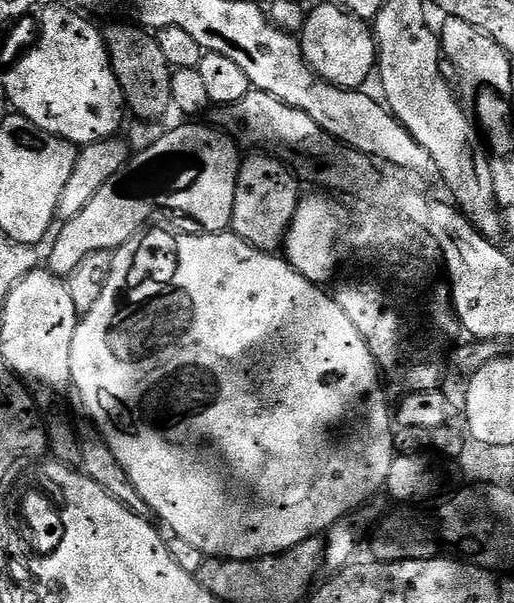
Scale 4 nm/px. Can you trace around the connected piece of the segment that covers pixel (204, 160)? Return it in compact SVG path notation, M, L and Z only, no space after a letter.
M200 123L184 124L188 125L180 125L177 129L169 128L158 143L137 152L124 164L122 171L118 171L118 175L114 175L114 179L104 184L102 191L98 191L98 195L94 195L94 199L90 199L90 203L86 203L86 207L78 211L78 215L69 217L63 222L64 226L61 227L60 234L59 229L55 234L56 242L48 253L46 268L49 273L55 273L57 277L66 279L72 274L74 267L78 267L78 263L86 259L86 255L107 253L119 249L121 245L127 245L149 224L147 221L159 209L165 209L168 213L181 213L182 216L197 221L200 224L197 226L206 233L229 232L234 215L234 195L238 187L241 150L237 142L219 128L207 129L204 125L196 125Z

